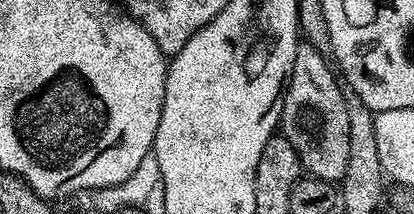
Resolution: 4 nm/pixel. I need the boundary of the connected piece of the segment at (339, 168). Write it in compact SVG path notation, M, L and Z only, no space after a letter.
M309 44L297 45L294 64L288 73L280 104L279 129L282 137L295 148L301 167L311 177L333 184L341 181L350 157L350 121L344 89L323 49L316 49Z

